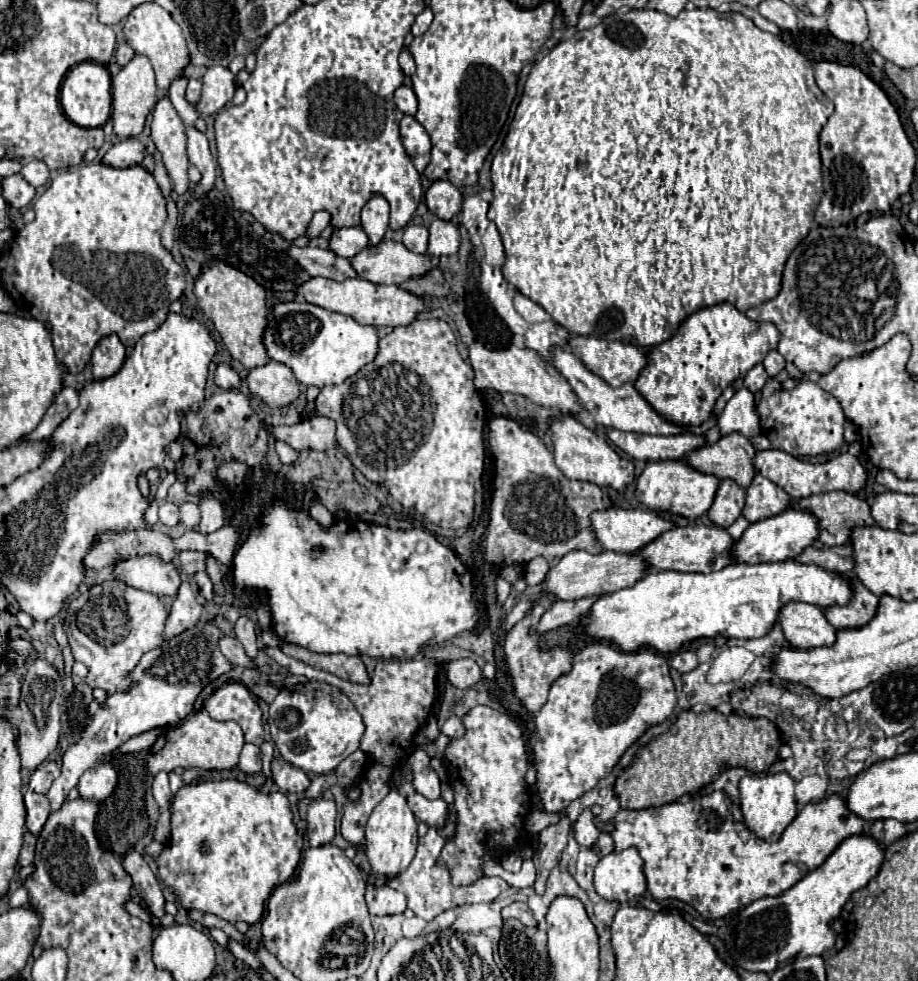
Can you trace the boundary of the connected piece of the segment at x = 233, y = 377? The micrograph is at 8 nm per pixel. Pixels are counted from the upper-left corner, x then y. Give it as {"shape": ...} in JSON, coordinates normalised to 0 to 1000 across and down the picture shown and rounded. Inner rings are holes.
{"shape":[[[236,371],[234,391],[236,391],[239,396],[243,396],[243,398],[260,396],[260,383],[258,383],[258,379],[256,379],[249,371]]]}

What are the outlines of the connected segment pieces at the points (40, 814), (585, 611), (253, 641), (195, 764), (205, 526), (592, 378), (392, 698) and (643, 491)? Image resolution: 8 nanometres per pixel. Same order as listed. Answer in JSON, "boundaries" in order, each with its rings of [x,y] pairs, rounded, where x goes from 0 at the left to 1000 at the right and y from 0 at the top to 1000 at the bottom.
{"boundaries":[[[[34,805],[27,807],[27,822],[29,822],[29,846],[36,852],[45,850],[45,844],[49,842],[49,836],[56,830],[56,822],[51,811],[38,809]]],[[[644,608],[644,610],[633,610],[633,612],[607,612],[600,622],[592,626],[592,630],[585,636],[585,644],[596,644],[602,640],[609,640],[613,636],[624,636],[642,628],[642,620],[653,612],[655,608]]],[[[263,628],[258,634],[256,634],[256,648],[258,652],[267,659],[267,665],[278,671],[280,669],[280,650],[278,650],[278,634],[271,630],[271,628]]],[[[223,724],[212,726],[208,732],[197,736],[193,742],[180,744],[169,760],[162,765],[160,785],[164,789],[171,787],[188,787],[191,783],[217,783],[217,785],[252,785],[260,779],[260,769],[265,762],[265,746],[256,736],[236,736],[228,732]]],[[[219,508],[219,534],[217,534],[217,542],[219,544],[228,544],[239,540],[245,534],[245,522],[243,522],[243,514],[236,512],[234,508]]],[[[602,353],[598,355],[600,365],[602,365],[602,373],[618,385],[618,389],[622,391],[622,396],[626,398],[631,410],[635,412],[635,416],[639,416],[639,420],[657,434],[661,436],[672,436],[679,440],[694,440],[694,442],[716,442],[716,444],[735,444],[735,442],[744,442],[746,436],[727,428],[724,424],[720,424],[696,400],[687,389],[681,389],[674,396],[666,396],[657,385],[653,385],[650,381],[646,381],[622,357],[615,357],[611,353]]],[[[289,661],[289,665],[306,679],[310,679],[317,687],[330,687],[337,693],[352,693],[367,701],[371,701],[393,726],[395,736],[400,740],[393,752],[393,767],[398,767],[402,779],[395,793],[387,799],[393,807],[389,815],[378,813],[374,834],[371,834],[371,850],[382,862],[398,862],[398,840],[406,828],[406,824],[422,811],[424,795],[432,785],[432,779],[450,767],[452,750],[463,742],[465,732],[469,730],[474,718],[474,691],[478,677],[469,671],[448,671],[448,673],[413,673],[402,697],[387,697],[380,693],[371,693],[358,685],[345,683],[328,673],[321,673],[306,665],[306,661]]],[[[720,469],[720,471],[707,471],[700,483],[694,487],[694,499],[692,508],[703,514],[705,518],[720,520],[720,522],[731,522],[731,524],[742,524],[746,528],[761,528],[766,526],[775,514],[777,506],[781,504],[781,493],[785,489],[779,483],[766,483],[751,475],[744,469]]]]}

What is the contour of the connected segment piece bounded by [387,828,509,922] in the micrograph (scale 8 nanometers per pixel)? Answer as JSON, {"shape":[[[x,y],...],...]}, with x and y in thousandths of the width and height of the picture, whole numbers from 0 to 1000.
{"shape":[[[467,844],[467,848],[461,854],[456,854],[454,871],[452,871],[448,883],[443,887],[439,887],[437,891],[422,895],[422,903],[439,909],[446,917],[443,926],[450,928],[452,934],[456,934],[465,940],[489,926],[498,926],[504,922],[520,922],[520,919],[537,919],[548,907],[554,905],[554,901],[550,901],[548,895],[533,895],[533,893],[524,893],[524,895],[520,895],[520,899],[515,899],[511,903],[493,903],[489,885],[478,881],[478,871],[485,860],[487,860],[487,856],[474,844]]]}

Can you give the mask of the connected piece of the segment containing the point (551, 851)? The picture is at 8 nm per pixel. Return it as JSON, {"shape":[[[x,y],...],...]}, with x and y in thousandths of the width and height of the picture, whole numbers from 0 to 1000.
{"shape":[[[611,830],[611,836],[602,842],[596,842],[587,852],[587,864],[581,873],[583,885],[585,885],[585,897],[583,897],[583,909],[594,909],[594,899],[598,889],[609,881],[613,866],[618,864],[618,854],[622,848],[622,836],[618,830]]]}

